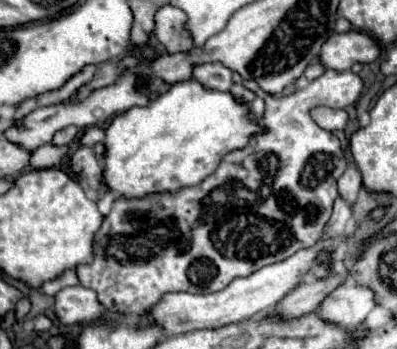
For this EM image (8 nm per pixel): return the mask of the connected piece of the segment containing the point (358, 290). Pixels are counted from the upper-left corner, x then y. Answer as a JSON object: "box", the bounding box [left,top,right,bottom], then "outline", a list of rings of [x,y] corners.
{"box":[321,285,377,329],"outline":[[[341,285],[321,303],[321,315],[329,323],[357,329],[375,305],[377,301],[373,289],[365,285]]]}

